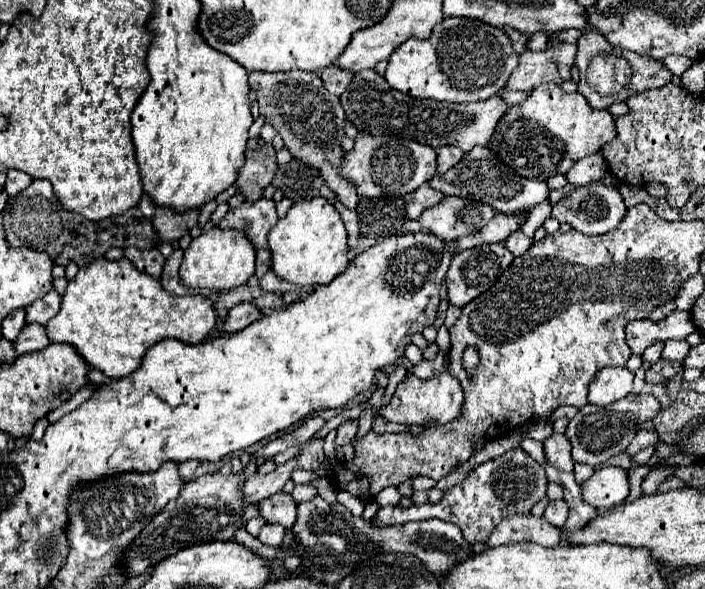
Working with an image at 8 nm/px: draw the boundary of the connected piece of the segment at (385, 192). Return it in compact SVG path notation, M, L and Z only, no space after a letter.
M359 134L355 138L355 150L345 156L341 174L355 182L359 196L405 196L417 190L423 182L433 178L437 172L437 152L421 142L413 140L391 140L389 136Z

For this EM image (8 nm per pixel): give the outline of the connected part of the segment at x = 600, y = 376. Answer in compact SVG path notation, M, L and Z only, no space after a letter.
M603 368L589 384L589 402L609 406L633 390L633 374L627 368Z

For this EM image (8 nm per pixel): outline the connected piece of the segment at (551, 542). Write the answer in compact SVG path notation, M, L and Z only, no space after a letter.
M511 516L505 518L487 540L487 546L517 544L517 542L535 542L539 546L551 548L561 542L561 528L549 524L545 518L537 516Z

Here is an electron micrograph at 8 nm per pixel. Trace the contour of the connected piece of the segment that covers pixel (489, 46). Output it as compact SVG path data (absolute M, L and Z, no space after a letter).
M445 18L433 28L429 40L407 40L389 56L385 80L413 98L469 104L499 94L515 70L517 58L503 30L471 18Z

